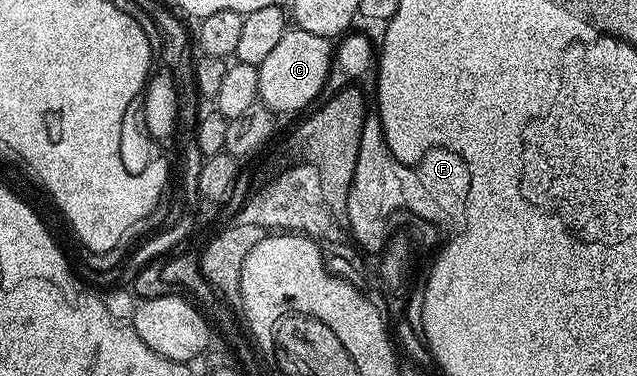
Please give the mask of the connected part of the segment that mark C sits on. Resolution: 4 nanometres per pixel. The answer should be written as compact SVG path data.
M287 28L284 36L280 36L276 49L259 64L258 67L258 96L261 105L274 111L275 115L294 114L302 110L314 97L326 89L326 80L332 74L332 42L324 36L312 36L312 32L304 32L297 28Z

